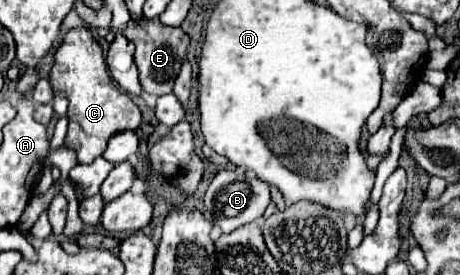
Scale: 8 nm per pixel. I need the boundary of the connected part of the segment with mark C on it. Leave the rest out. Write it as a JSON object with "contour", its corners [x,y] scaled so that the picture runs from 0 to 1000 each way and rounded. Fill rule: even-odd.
{"contour":[[[167,95],[137,124],[133,160],[120,182],[120,233],[111,247],[107,298],[120,349],[133,335],[150,364],[150,473],[141,495],[141,531],[167,553],[172,596],[198,596],[211,567],[220,567],[237,495],[250,480],[272,465],[298,473],[307,451],[302,393],[241,291],[220,160],[207,145],[198,102],[189,95]]]}

